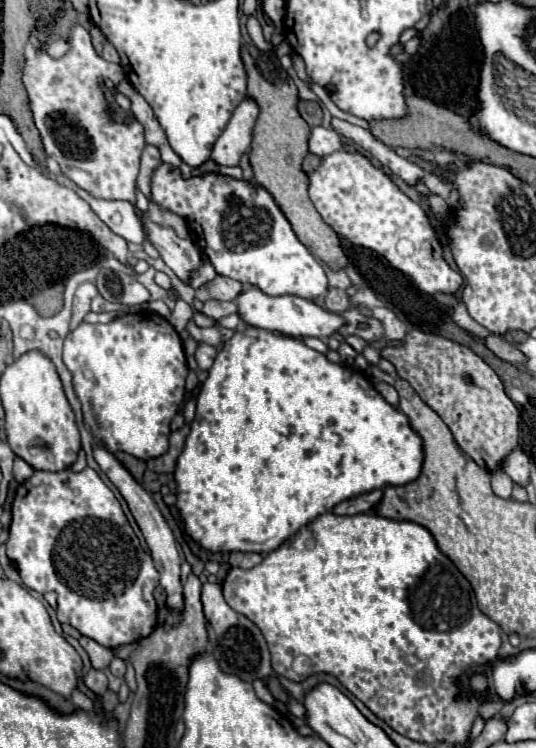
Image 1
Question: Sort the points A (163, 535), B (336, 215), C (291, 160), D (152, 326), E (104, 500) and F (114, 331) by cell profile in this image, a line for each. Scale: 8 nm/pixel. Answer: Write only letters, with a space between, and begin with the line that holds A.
A
B
C
D F
E

